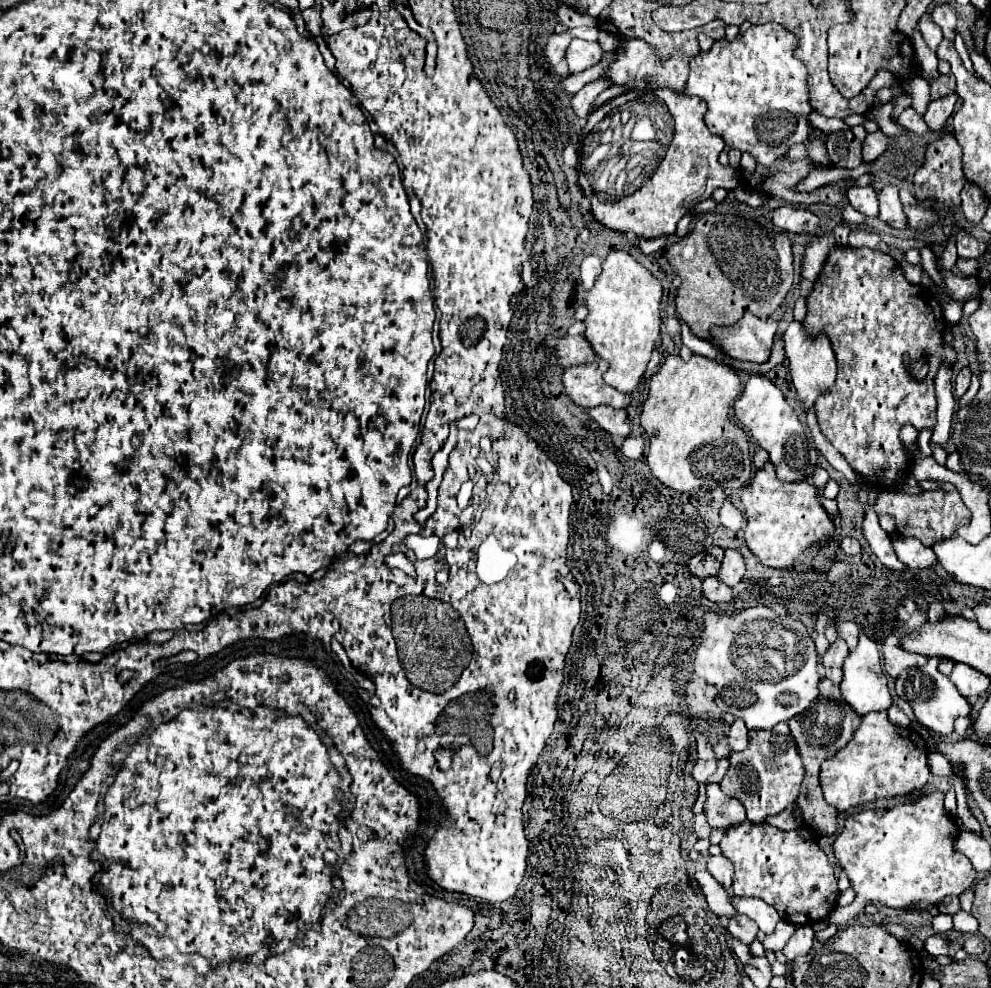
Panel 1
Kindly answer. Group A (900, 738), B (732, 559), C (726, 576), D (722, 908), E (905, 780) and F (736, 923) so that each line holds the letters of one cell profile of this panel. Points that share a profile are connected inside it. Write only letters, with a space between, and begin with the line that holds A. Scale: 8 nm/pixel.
A E
B C
D
F

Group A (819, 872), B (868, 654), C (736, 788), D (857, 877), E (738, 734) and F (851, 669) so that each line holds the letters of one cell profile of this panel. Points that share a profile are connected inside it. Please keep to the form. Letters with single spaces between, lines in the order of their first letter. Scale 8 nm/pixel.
A
B F
C
D
E

